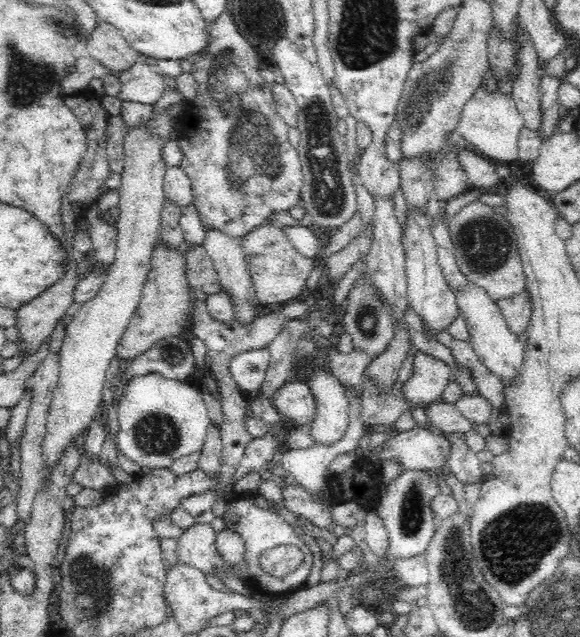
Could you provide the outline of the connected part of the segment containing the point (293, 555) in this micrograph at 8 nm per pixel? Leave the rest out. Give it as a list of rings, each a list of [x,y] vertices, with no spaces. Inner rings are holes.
[[[287,544],[268,549],[259,559],[263,572],[273,577],[285,577],[303,563],[304,554],[301,548]]]

